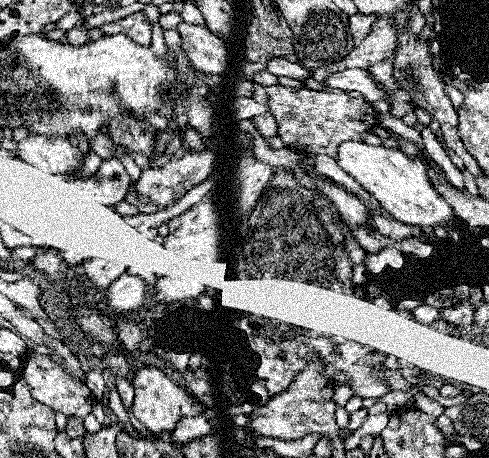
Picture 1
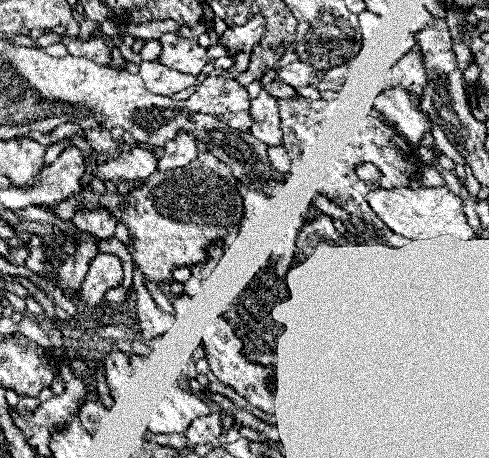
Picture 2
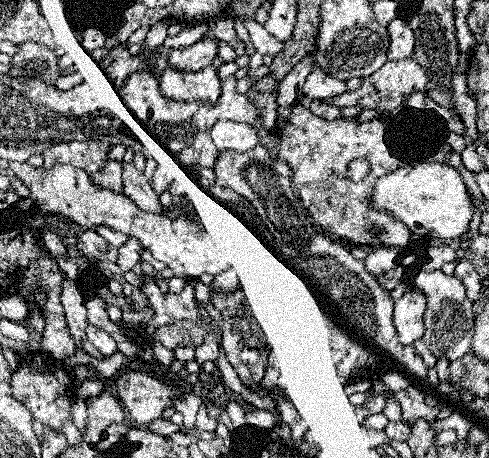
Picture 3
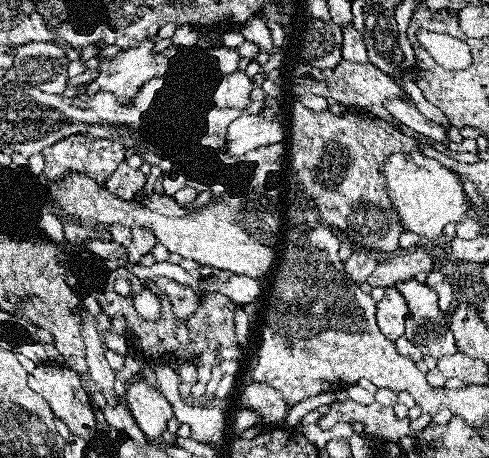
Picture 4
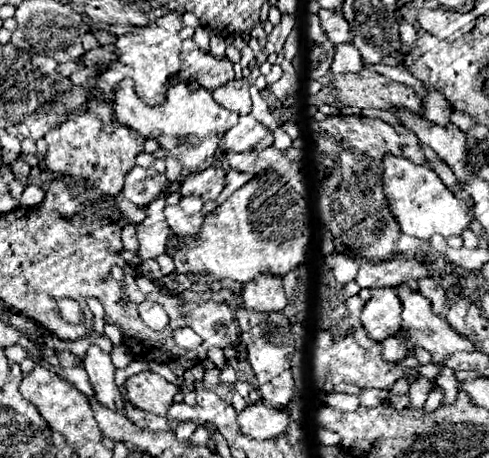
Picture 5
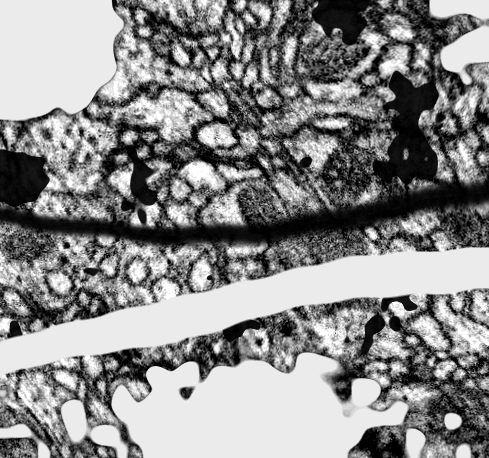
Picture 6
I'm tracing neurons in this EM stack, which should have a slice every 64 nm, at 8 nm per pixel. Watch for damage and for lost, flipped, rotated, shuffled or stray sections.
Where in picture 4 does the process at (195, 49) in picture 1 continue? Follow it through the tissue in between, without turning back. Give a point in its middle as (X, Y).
(231, 89)

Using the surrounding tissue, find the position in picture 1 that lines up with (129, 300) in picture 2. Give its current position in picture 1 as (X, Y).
(150, 314)

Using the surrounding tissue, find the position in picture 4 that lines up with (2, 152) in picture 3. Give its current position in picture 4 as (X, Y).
(6, 147)

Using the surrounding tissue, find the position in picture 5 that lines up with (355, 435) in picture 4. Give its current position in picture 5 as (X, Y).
(332, 447)

